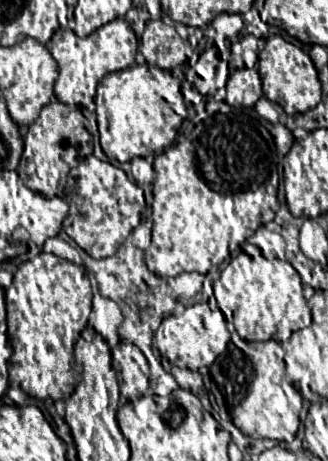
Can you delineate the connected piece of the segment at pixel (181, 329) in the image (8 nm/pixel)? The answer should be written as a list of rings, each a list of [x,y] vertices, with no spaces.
[[[214,295],[207,302],[197,302],[199,310],[185,310],[191,306],[185,307],[180,302],[174,304],[174,312],[168,316],[165,315],[164,320],[160,322],[160,328],[154,330],[156,334],[152,334],[154,340],[154,344],[152,340],[152,351],[160,359],[161,365],[166,372],[171,374],[172,366],[182,366],[179,368],[199,372],[199,370],[208,368],[216,360],[218,354],[226,352],[226,346],[230,342],[230,332],[226,330],[224,314],[218,305],[217,308],[213,307],[213,299],[215,299]]]

